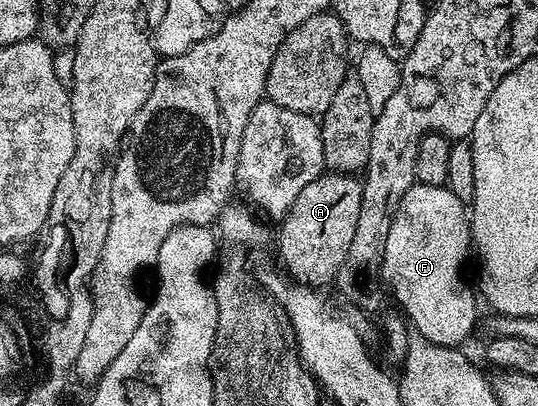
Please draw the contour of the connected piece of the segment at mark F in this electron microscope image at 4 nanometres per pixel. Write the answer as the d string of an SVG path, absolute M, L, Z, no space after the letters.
M415 184L408 188L408 192L404 192L404 196L400 200L400 204L396 208L396 212L392 216L392 226L388 228L388 240L384 240L384 260L382 261L382 269L380 271L381 281L388 289L394 293L394 298L399 302L401 313L408 319L409 325L415 331L418 330L425 341L430 342L433 346L452 346L461 347L462 341L470 334L470 329L474 326L474 321L478 318L478 306L474 303L474 294L468 287L462 283L462 261L466 258L466 253L472 250L472 239L470 236L470 220L468 217L468 206L465 201L458 199L449 190L447 185L444 186L424 186Z

